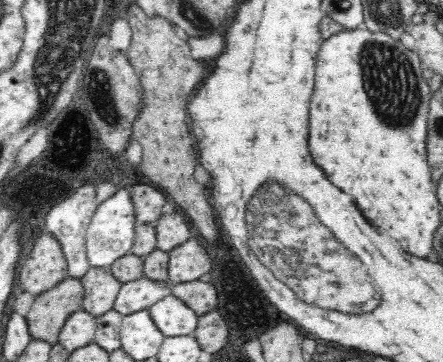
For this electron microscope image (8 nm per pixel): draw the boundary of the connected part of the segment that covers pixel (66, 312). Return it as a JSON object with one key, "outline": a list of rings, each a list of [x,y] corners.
{"outline":[[[67,276],[53,290],[38,296],[25,316],[30,338],[51,346],[59,343],[61,328],[71,314],[82,308],[83,295],[81,281]]]}

